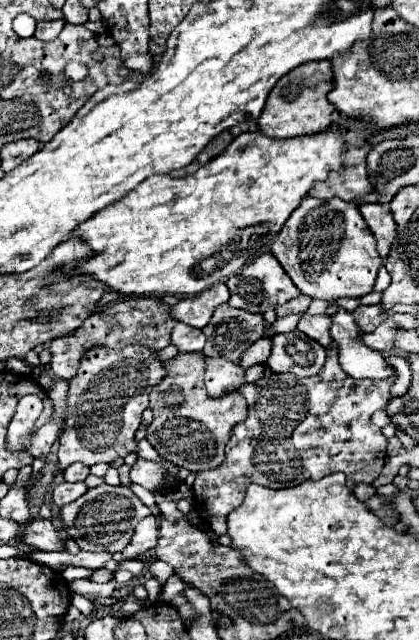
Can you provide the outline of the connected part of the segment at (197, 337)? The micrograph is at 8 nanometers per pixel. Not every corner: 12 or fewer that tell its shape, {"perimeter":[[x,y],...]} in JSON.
{"perimeter":[[178,323],[172,343],[180,353],[200,353],[206,337],[200,329]]}

